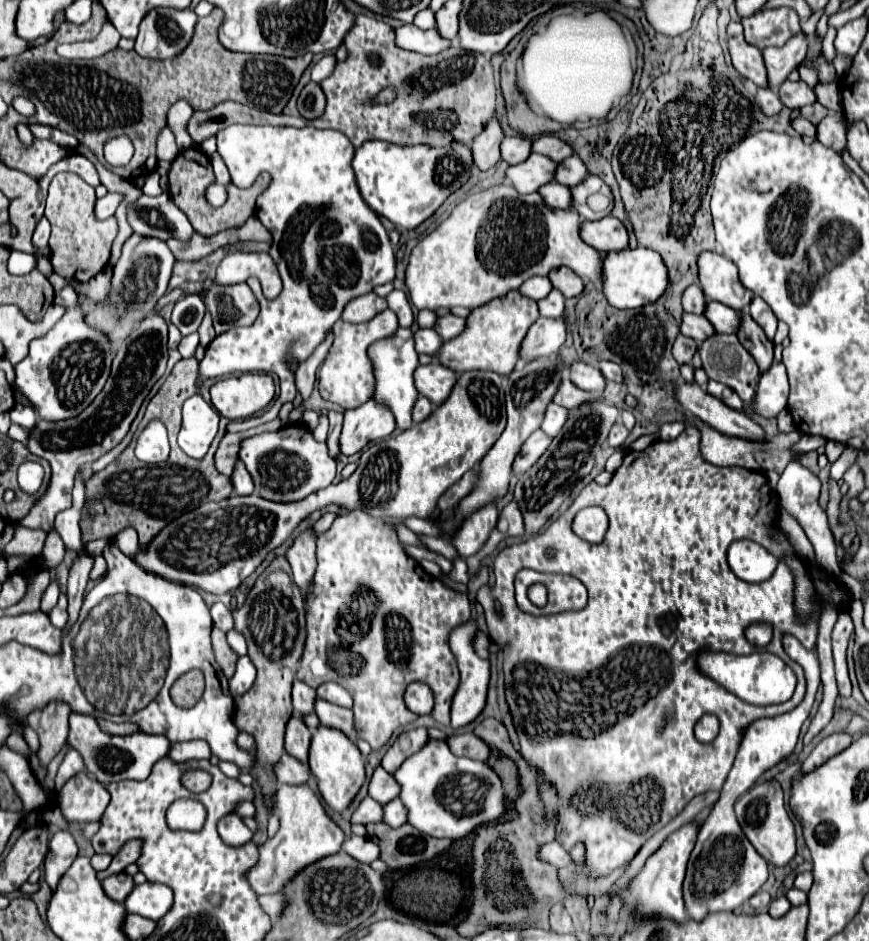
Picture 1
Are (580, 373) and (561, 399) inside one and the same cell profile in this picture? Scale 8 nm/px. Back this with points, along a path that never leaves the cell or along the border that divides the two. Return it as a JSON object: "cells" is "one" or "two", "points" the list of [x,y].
{"cells":"two","points":[[566,372],[569,374],[571,381],[579,389],[582,389],[583,391],[593,392],[598,396]]}

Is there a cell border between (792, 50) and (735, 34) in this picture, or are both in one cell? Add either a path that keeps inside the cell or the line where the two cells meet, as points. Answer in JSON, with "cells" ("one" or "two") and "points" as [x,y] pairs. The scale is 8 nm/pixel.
{"cells":"two","points":[[761,50],[763,61],[765,64],[765,69],[767,70],[767,89]]}

